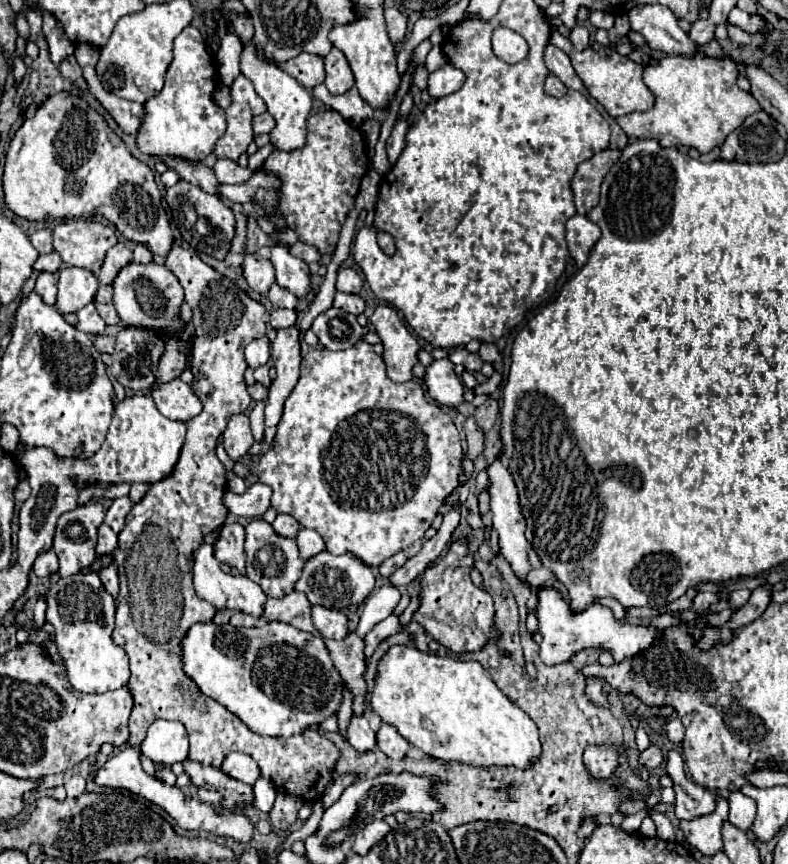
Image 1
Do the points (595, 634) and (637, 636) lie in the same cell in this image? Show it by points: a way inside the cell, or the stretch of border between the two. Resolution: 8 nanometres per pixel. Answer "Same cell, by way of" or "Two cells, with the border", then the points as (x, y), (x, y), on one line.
Same cell, by way of (616, 635)

